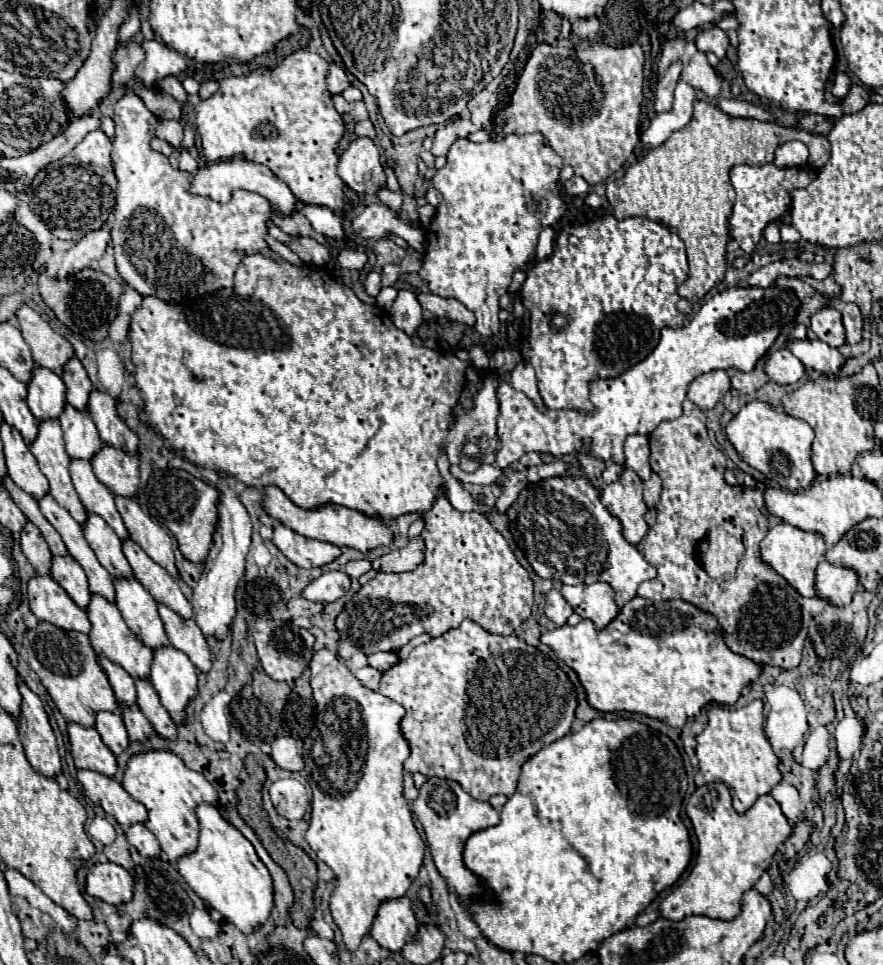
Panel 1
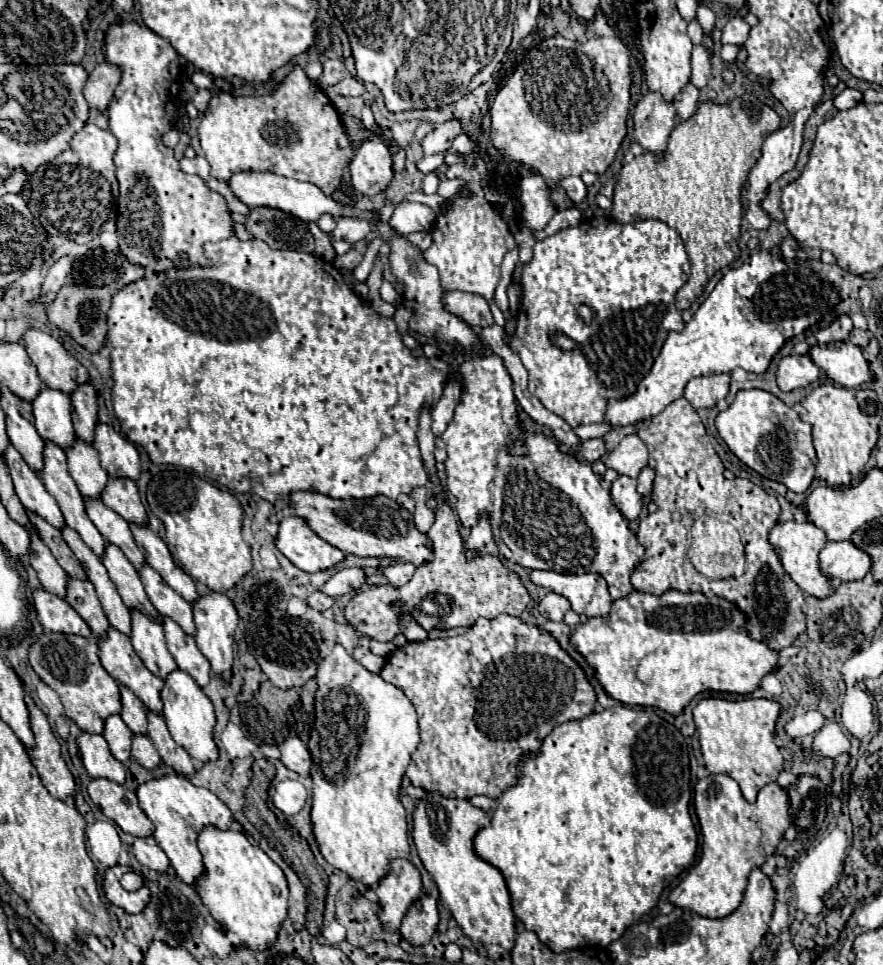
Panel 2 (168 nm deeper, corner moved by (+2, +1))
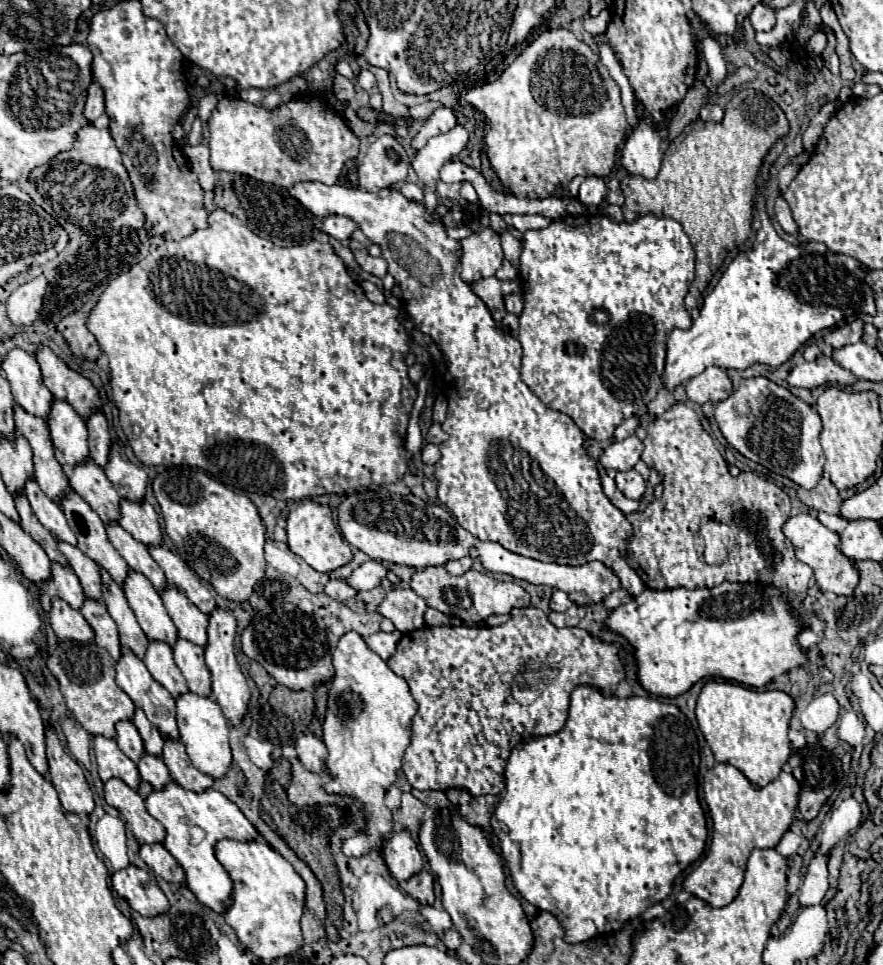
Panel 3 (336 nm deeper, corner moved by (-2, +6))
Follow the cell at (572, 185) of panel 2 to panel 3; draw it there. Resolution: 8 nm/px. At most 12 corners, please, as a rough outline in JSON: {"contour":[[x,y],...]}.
{"contour":[[586,178],[580,186],[580,202],[598,206],[606,198],[602,178]]}

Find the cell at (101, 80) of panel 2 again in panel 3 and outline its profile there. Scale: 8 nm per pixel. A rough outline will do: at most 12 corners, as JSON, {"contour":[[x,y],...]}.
{"contour":[[100,86],[88,88],[84,118],[94,122],[104,114],[104,92]]}

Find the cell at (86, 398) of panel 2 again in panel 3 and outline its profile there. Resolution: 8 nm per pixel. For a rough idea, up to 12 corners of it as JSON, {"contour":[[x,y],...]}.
{"contour":[[102,412],[88,426],[90,458],[104,468],[110,454],[110,432]]}

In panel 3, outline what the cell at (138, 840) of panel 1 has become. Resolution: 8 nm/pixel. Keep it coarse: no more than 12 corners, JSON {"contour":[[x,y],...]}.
{"contour":[[144,844],[140,858],[170,884],[186,880],[178,860],[162,844]]}

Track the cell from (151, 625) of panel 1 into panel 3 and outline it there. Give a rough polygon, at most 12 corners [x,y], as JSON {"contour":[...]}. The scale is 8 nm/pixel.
{"contour":[[150,642],[144,664],[172,698],[188,692],[172,648]]}

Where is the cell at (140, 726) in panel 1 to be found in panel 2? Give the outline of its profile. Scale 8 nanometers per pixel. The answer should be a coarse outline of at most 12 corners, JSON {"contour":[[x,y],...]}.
{"contour":[[132,739],[132,757],[148,769],[160,763],[152,739]]}

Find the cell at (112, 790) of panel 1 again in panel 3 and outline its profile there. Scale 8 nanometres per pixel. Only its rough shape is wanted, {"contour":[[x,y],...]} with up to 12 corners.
{"contour":[[122,780],[104,784],[106,802],[120,812],[140,844],[164,842],[164,828]]}

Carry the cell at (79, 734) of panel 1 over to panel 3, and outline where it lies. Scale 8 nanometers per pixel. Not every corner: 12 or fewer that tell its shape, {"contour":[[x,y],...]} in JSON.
{"contour":[[94,736],[102,782],[120,778],[138,790],[136,764],[112,738]]}

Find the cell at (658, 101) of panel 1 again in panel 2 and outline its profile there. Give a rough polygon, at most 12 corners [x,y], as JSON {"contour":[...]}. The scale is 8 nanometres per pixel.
{"contour":[[660,93],[634,109],[634,143],[662,153],[676,109]]}

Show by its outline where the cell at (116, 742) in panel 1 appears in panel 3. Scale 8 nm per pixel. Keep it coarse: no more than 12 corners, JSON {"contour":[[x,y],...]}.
{"contour":[[132,722],[116,724],[120,750],[138,762],[144,742]]}

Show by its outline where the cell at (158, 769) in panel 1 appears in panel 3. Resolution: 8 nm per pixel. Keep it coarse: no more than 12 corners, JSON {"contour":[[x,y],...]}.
{"contour":[[170,782],[146,798],[164,848],[210,910],[232,906],[218,840],[260,834],[218,790]]}

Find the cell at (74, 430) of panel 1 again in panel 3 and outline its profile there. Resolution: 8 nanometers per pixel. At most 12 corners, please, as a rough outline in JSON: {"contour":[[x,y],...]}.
{"contour":[[92,460],[70,486],[104,524],[120,520],[120,496]]}

